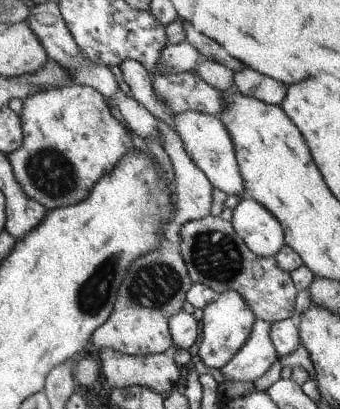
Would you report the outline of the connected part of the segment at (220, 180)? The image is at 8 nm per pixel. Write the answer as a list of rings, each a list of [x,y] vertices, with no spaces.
[[[187,111],[172,116],[172,126],[179,135],[185,154],[191,162],[207,177],[213,187],[219,188],[227,196],[243,196],[243,183],[234,155],[231,139],[223,123],[207,113]]]

